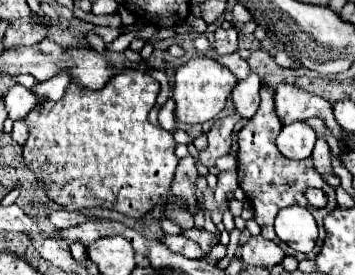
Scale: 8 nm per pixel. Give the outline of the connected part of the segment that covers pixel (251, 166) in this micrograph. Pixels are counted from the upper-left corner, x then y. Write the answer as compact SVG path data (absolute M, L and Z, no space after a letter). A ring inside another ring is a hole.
M262 85L262 89L260 89L260 99L262 99L262 101L260 101L260 107L258 107L254 119L250 119L250 121L242 127L242 131L238 133L238 145L240 145L240 149L238 149L238 181L240 181L240 187L244 189L246 197L250 199L254 211L256 211L256 217L254 217L254 219L256 219L256 223L262 227L262 237L266 237L266 239L270 239L270 241L274 241L274 243L282 243L282 241L276 237L276 233L274 233L274 217L278 215L278 211L280 211L282 207L288 207L288 205L304 205L306 209L310 209L310 213L314 215L319 230L316 247L307 255L300 255L300 253L292 251L288 245L286 245L284 251L286 251L286 255L294 255L296 259L304 259L304 257L314 259L324 243L324 237L326 237L322 219L324 219L324 215L328 215L330 211L334 211L334 207L338 207L338 203L336 203L336 193L334 193L334 189L316 173L316 169L312 167L312 161L310 161L310 159L304 159L304 161L294 163L294 161L286 159L286 157L278 151L274 139L278 137L278 133L280 133L280 129L282 129L282 123L280 123L280 119L278 119L278 115L276 115L276 107L274 107L274 89L268 87L268 85ZM310 187L322 189L322 191L326 193L326 197L328 197L326 207L316 209L316 207L312 207L312 205L306 201L304 191L310 189Z

